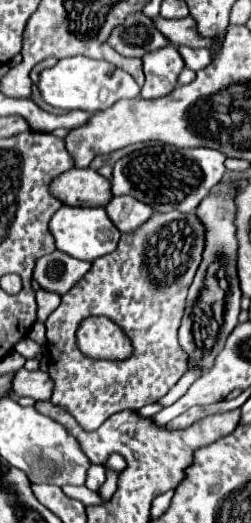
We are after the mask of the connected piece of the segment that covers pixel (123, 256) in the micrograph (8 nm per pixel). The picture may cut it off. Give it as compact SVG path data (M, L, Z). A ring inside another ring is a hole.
M172 210L172 212L166 212L166 214L154 214L144 226L140 226L138 230L134 230L132 234L122 234L122 238L120 238L120 246L112 252L112 254L106 254L104 258L98 258L96 262L92 262L92 268L86 272L86 276L82 278L82 282L80 284L76 284L68 294L64 294L64 298L62 298L62 302L60 302L60 306L48 316L48 320L46 320L46 348L48 348L48 354L50 354L50 368L48 368L48 374L52 374L52 380L56 382L56 386L54 386L54 394L52 394L52 404L56 404L56 406L60 406L60 408L64 408L66 412L70 412L74 418L76 418L76 422L84 428L84 430L96 430L102 422L104 422L104 418L108 418L108 416L112 416L114 412L120 412L120 410L136 410L136 408L142 408L142 406L146 406L146 404L152 404L152 402L156 402L158 398L162 398L178 380L180 380L180 376L188 370L188 364L184 362L184 350L180 350L180 344L178 344L178 340L176 340L176 332L178 332L178 328L180 328L180 318L182 318L182 314L184 314L184 298L186 298L186 294L188 294L188 286L192 284L192 278L194 278L194 272L196 272L196 268L200 266L200 254L202 254L202 250L204 250L204 226L200 226L200 222L196 222L196 214L180 214L178 210ZM88 316L106 316L106 318L110 318L112 322L116 322L122 330L124 330L124 334L130 338L130 342L132 342L132 354L130 354L130 358L126 358L126 360L92 360L92 358L84 358L84 354L80 352L80 348L78 348L78 344L76 344L76 330L78 330L78 326L80 326L80 322L84 320L84 318L88 318Z

